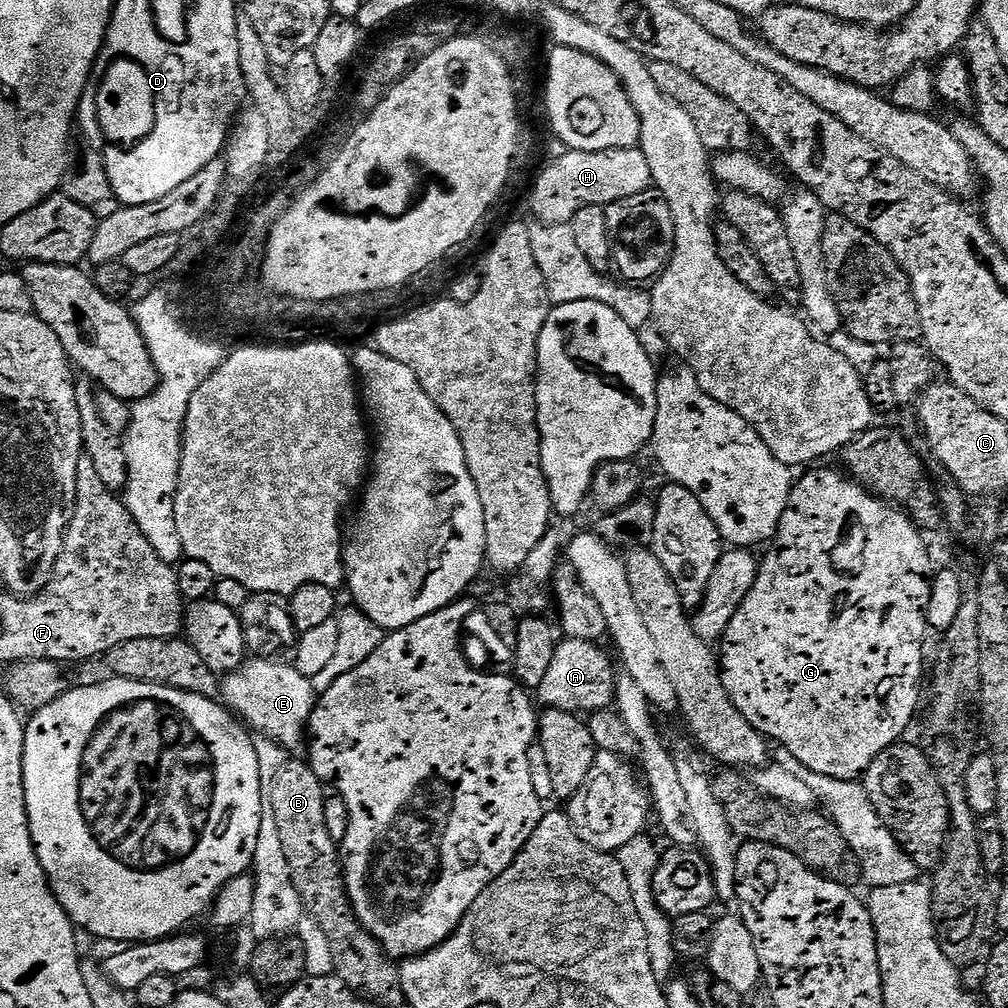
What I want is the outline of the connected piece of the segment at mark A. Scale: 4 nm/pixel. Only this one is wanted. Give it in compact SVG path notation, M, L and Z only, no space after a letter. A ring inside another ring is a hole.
M561 639L558 650L554 650L554 662L550 662L550 670L546 678L542 678L542 686L538 690L539 703L544 708L557 708L577 714L591 714L608 710L613 707L616 698L617 669L612 669L612 664L600 653L601 645L595 640L569 640Z

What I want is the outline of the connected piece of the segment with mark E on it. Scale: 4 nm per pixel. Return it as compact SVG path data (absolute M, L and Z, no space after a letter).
M252 658L241 664L236 671L227 673L222 680L222 700L249 729L257 728L255 731L259 735L268 736L282 747L295 750L303 740L305 743L306 725L312 717L318 693L312 689L309 677L302 675L291 663L279 664L280 662L276 658Z

